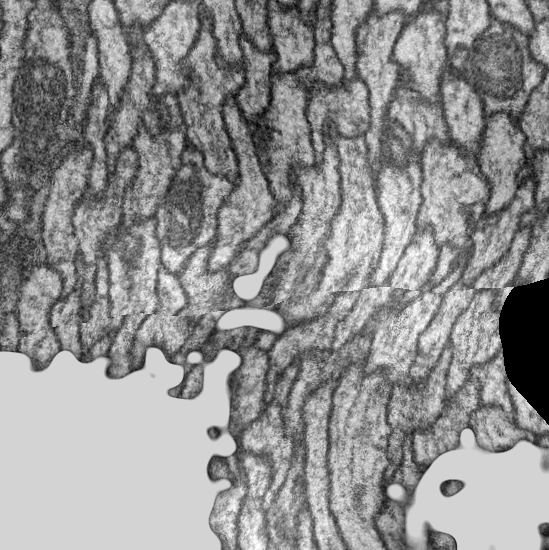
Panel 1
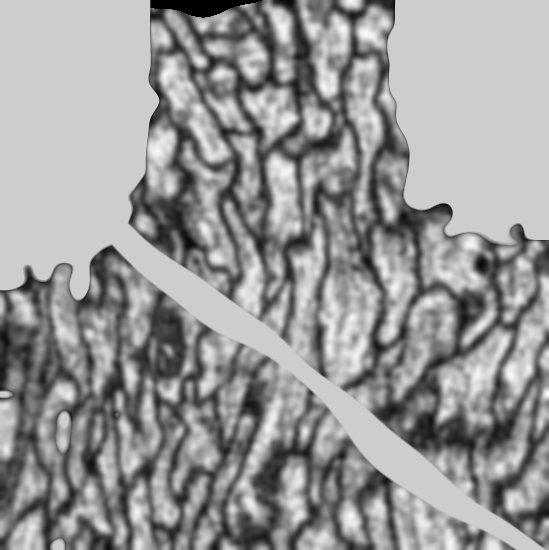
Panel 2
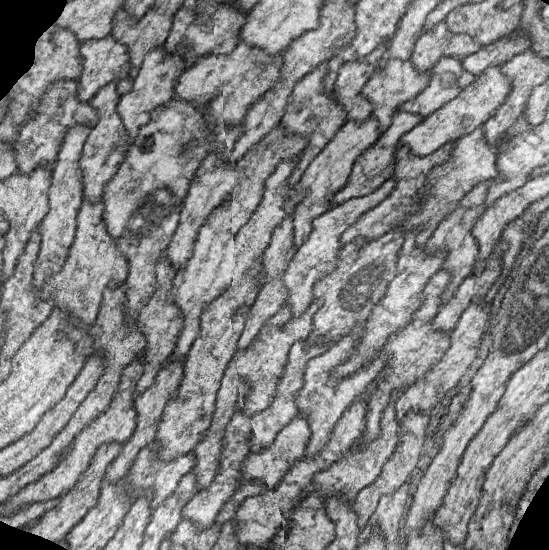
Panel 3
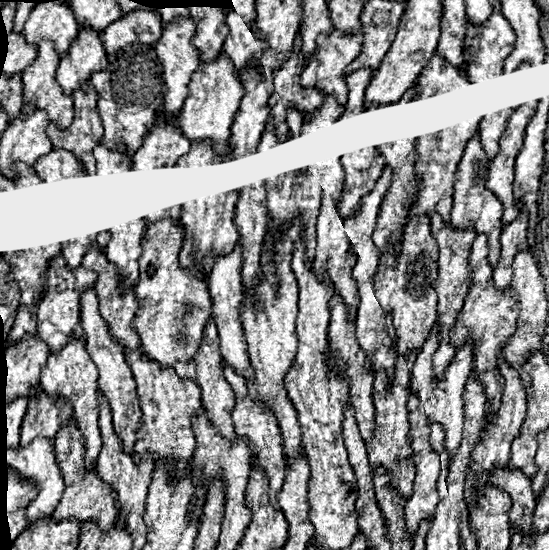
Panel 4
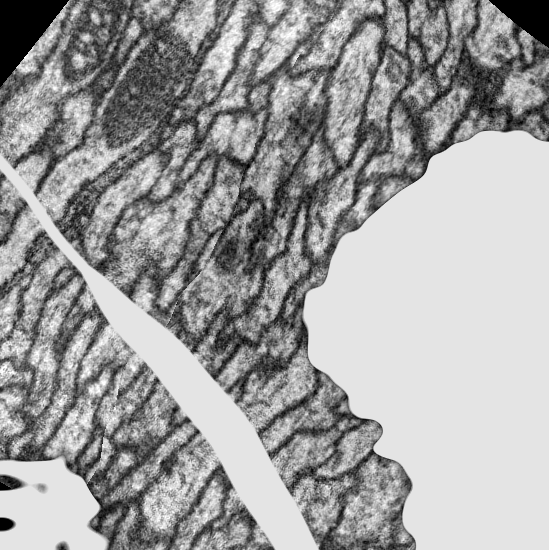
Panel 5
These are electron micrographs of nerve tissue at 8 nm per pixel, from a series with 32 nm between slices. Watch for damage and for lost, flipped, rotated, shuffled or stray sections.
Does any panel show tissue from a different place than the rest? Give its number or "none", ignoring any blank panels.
none

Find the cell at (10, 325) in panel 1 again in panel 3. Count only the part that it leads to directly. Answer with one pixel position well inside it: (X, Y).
(390, 511)

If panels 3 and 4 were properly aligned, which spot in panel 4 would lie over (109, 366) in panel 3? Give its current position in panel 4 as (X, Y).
(232, 476)

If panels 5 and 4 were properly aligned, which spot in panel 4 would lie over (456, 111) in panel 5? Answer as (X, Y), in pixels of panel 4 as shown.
(305, 13)

